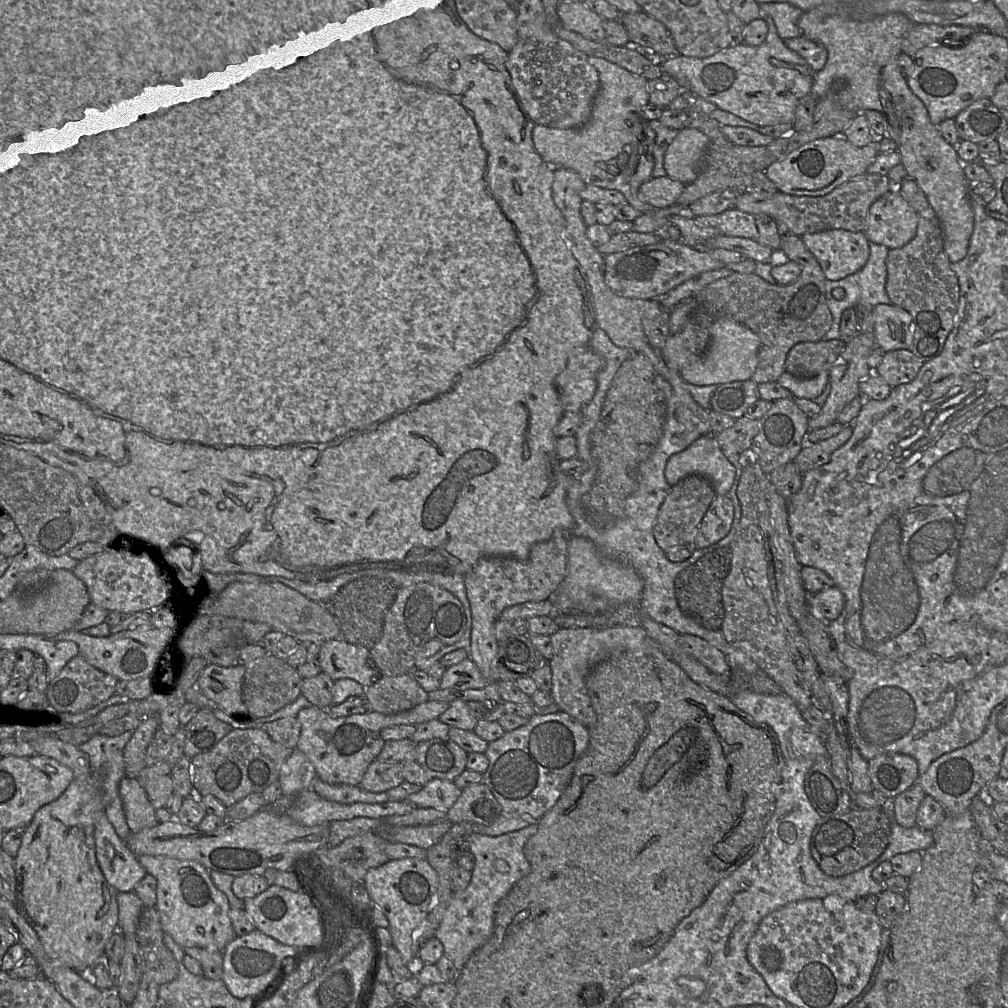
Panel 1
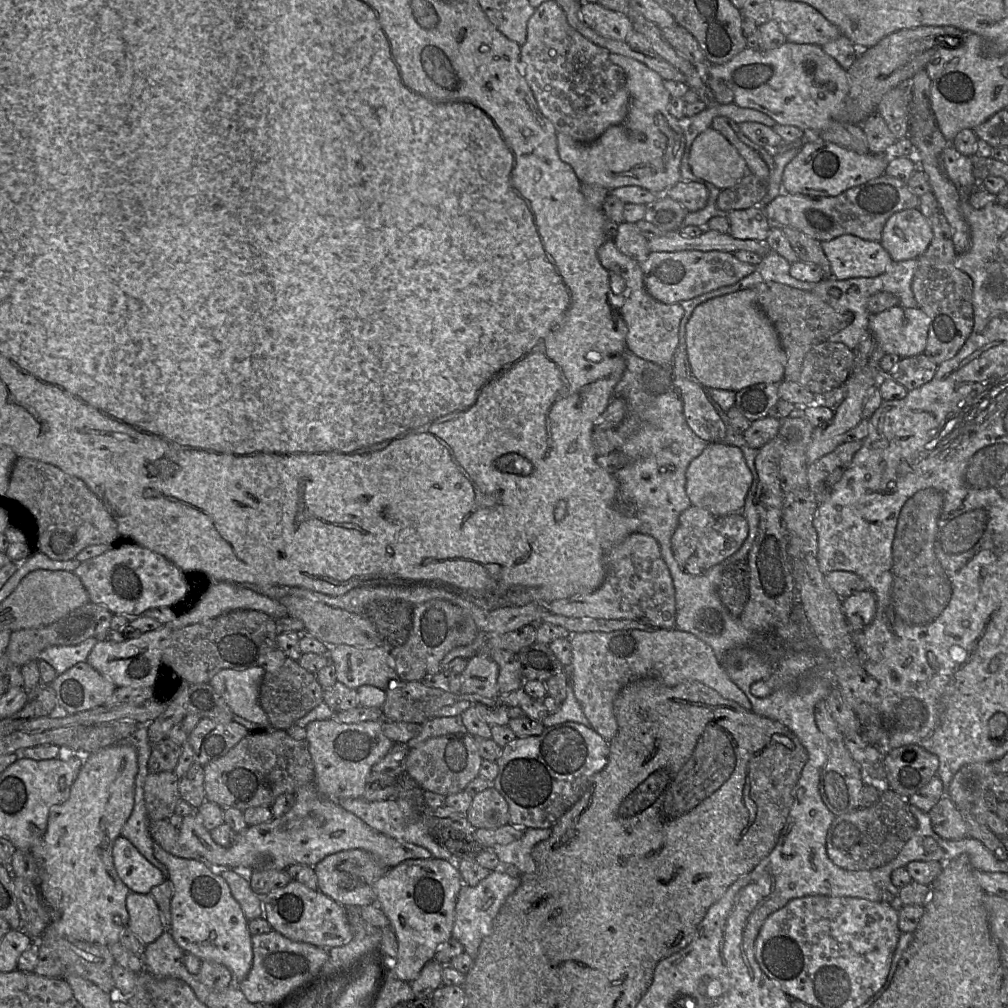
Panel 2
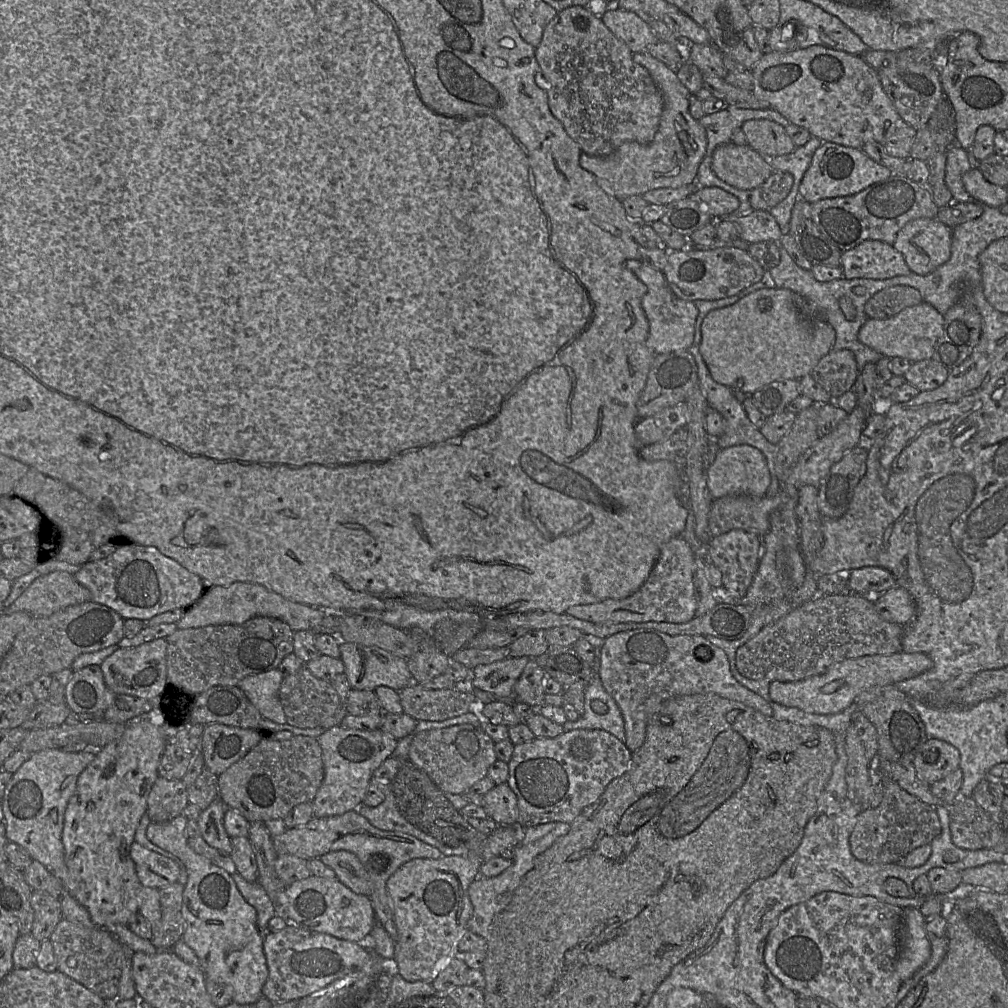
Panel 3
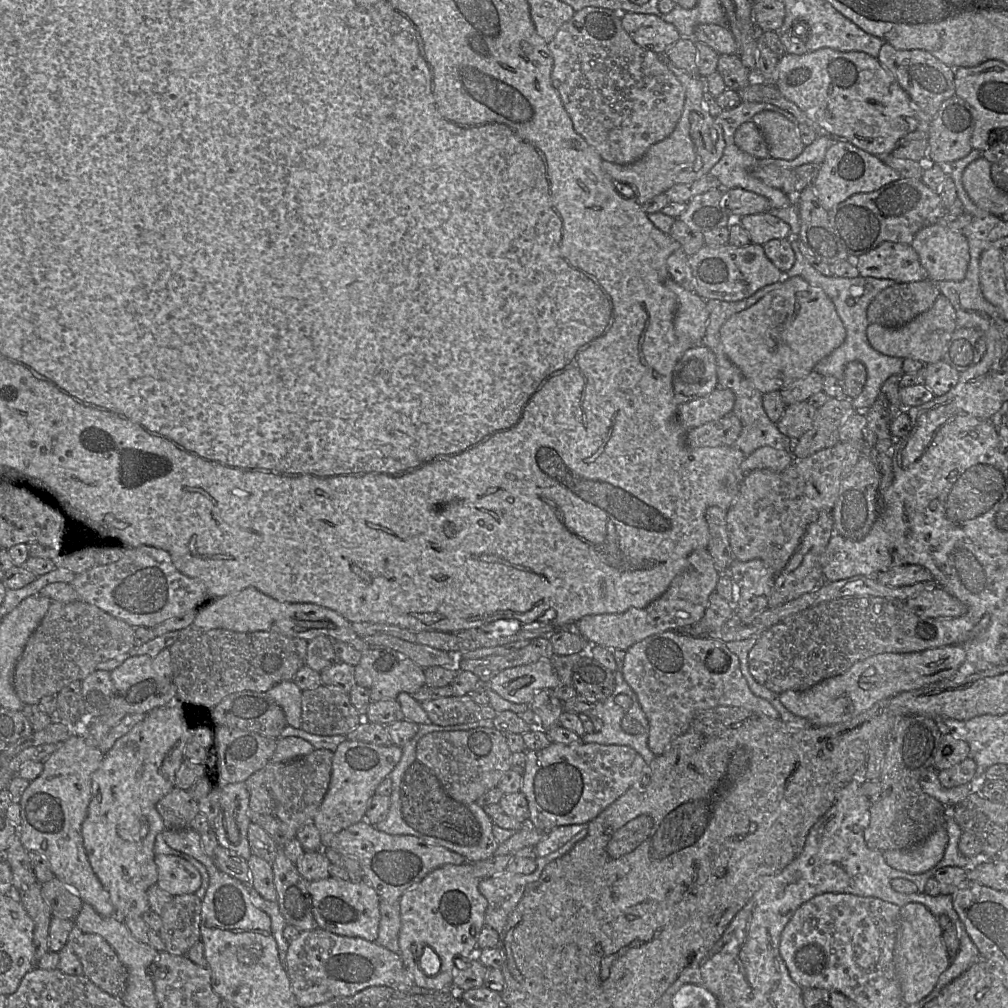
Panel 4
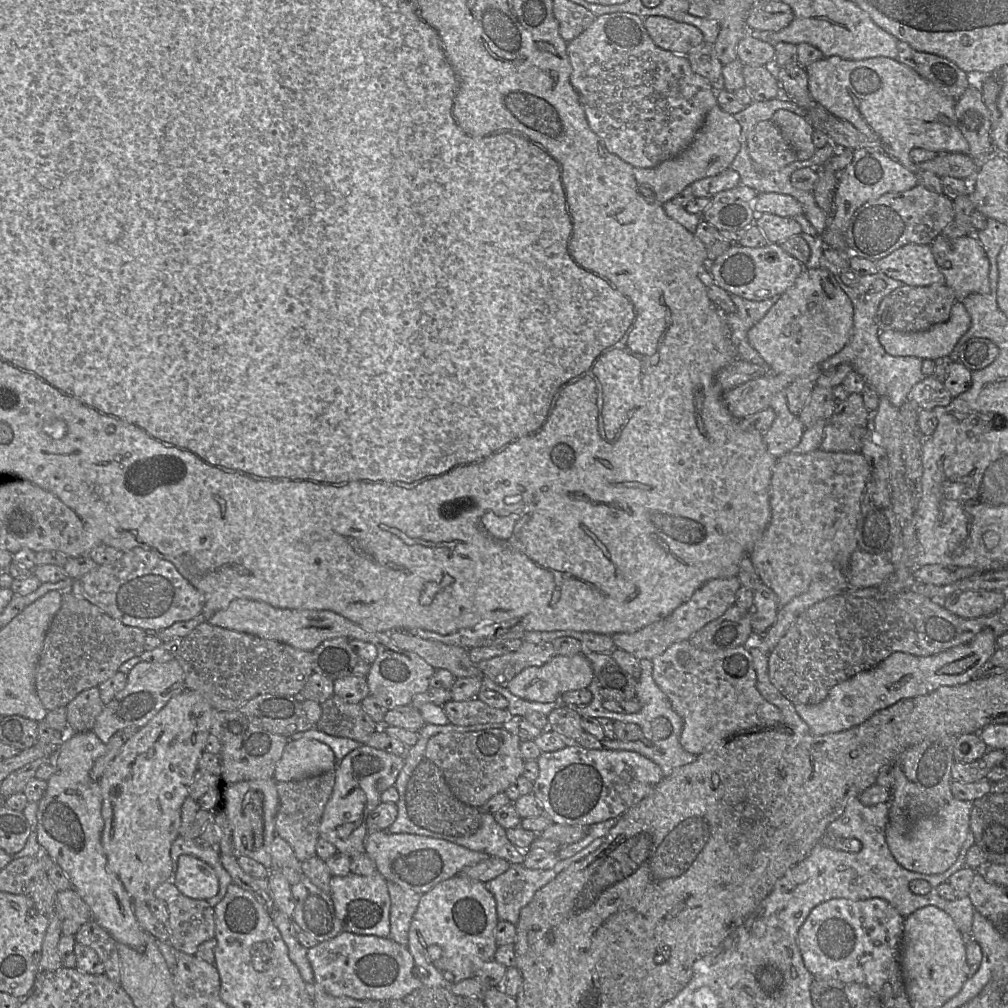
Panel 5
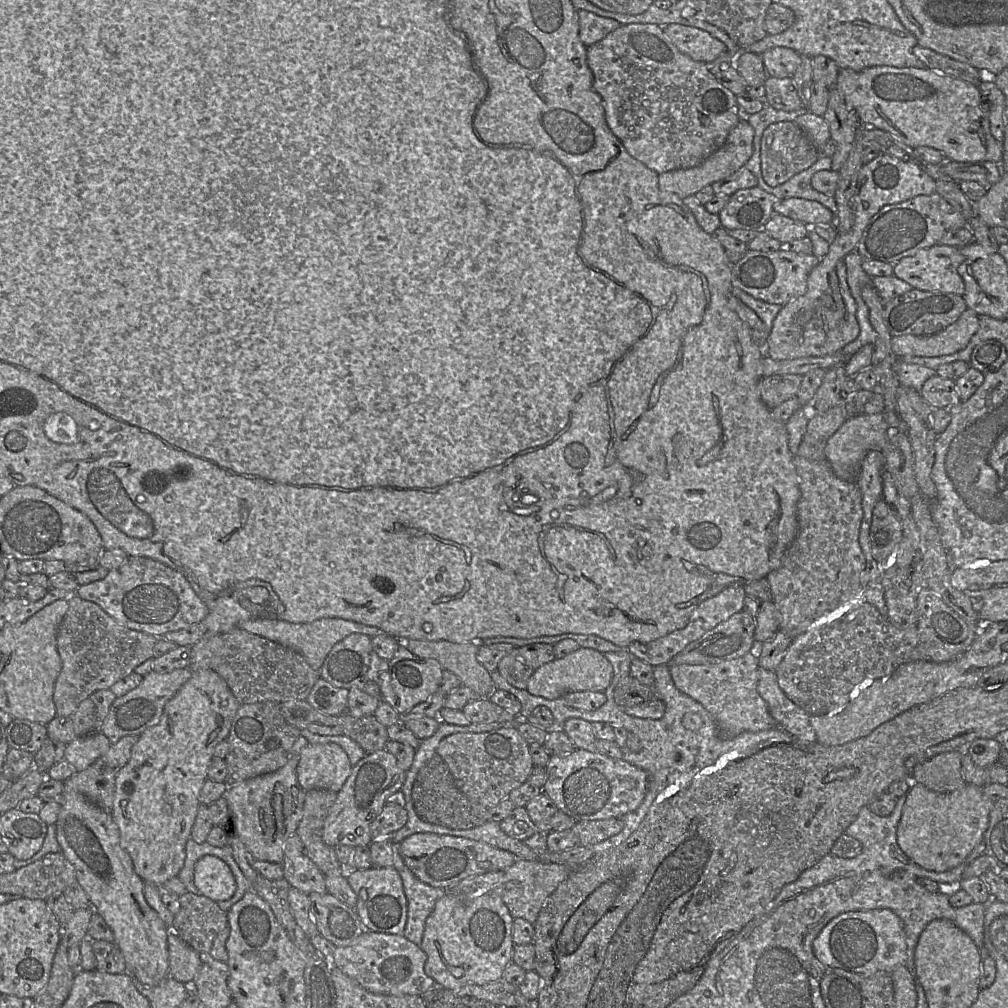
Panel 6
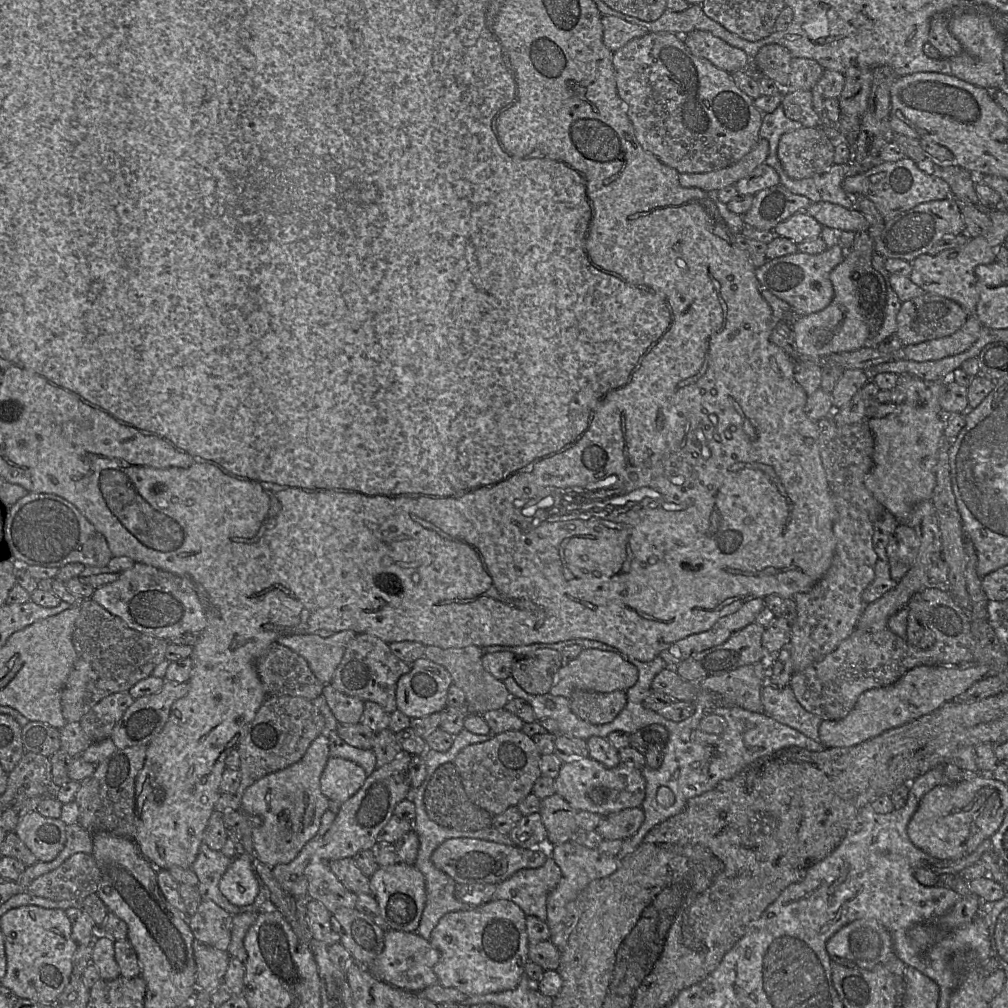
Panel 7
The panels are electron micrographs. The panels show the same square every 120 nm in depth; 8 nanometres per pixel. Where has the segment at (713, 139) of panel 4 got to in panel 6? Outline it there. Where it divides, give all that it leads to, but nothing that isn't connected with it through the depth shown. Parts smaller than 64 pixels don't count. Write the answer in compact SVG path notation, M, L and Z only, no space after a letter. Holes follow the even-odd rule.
M742 119L729 133L725 143L699 165L688 169L677 169L658 174L658 185L662 191L676 194L684 199L695 195L706 186L727 178L745 166L753 154L754 129Z

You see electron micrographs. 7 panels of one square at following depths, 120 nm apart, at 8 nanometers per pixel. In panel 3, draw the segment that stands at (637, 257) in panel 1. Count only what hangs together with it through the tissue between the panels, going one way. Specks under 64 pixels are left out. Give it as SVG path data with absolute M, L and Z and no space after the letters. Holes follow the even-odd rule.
M688 247L670 254L662 271L674 294L687 301L718 300L733 296L762 280L765 269L748 253L734 247L700 250Z

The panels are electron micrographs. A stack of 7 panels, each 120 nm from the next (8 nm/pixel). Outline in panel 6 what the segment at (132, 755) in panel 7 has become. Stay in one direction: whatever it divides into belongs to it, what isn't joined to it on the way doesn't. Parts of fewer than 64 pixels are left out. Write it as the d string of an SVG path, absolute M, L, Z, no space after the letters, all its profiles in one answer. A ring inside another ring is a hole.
M125 736L115 744L111 744L109 750L91 764L86 770L76 772L69 779L64 781L64 788L67 792L78 792L88 800L98 805L107 813L113 809L115 795L115 781L118 772L128 763L131 757L131 750L137 742L137 736Z

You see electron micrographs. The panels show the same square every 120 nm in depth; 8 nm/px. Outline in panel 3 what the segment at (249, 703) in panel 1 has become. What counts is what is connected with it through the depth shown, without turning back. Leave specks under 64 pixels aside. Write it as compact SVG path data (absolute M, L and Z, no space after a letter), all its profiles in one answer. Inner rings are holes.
M305 666L293 674L284 676L279 689L279 699L287 724L301 729L320 727L342 706L340 697L332 684L317 678Z

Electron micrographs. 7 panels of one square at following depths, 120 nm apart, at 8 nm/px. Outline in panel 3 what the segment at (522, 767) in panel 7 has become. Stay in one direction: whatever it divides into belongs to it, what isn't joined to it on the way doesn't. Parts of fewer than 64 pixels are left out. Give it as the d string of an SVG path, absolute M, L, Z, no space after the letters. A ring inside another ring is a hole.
M468 724L419 733L410 746L408 759L424 770L443 793L452 795L470 792L497 761L495 742L480 727Z

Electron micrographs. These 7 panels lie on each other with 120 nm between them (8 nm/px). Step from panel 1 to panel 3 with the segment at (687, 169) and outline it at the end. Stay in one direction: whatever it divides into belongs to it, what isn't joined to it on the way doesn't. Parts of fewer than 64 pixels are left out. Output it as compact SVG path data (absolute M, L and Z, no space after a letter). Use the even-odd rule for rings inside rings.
M733 142L714 150L711 168L722 181L749 191L762 185L774 173L768 160L750 146Z

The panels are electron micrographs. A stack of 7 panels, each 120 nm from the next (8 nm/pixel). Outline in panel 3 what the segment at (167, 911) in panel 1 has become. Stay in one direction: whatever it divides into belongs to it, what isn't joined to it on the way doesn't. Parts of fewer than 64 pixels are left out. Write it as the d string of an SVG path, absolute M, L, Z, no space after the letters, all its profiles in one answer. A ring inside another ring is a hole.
M179 815L167 822L152 822L147 828L147 838L156 846L177 857L184 865L187 873L181 909L185 929L181 940L199 958L201 969L206 978L228 986L232 993L233 1002L241 1005L253 1004L262 998L262 987L268 978L268 967L263 950L264 936L257 927L257 911L244 899L229 873L198 855L188 845L186 824L187 819L183 815Z

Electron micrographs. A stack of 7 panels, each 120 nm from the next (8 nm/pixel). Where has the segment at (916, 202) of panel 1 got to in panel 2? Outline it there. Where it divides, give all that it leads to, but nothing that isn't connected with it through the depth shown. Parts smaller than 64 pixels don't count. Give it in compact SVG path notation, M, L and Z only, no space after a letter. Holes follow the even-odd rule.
M925 192L917 196L918 209L931 223L933 238L927 250L916 259L918 262L912 281L912 292L918 308L929 320L924 355L939 365L952 359L972 333L974 326L973 281L968 274L953 265L957 253L952 240L952 229L936 198L932 193Z

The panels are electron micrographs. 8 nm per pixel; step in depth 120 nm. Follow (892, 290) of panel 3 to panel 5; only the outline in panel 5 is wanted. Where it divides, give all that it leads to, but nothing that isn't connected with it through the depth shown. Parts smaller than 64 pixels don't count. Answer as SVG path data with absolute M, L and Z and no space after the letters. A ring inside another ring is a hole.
M903 285L880 303L876 322L881 331L919 332L949 319L952 306L957 302L956 295L946 285L909 286Z

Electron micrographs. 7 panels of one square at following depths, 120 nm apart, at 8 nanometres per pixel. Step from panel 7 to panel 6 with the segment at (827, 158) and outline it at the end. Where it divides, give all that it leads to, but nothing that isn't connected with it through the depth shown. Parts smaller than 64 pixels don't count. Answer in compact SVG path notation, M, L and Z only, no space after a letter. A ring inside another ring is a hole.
M795 121L769 125L761 138L760 160L763 180L770 186L787 182L794 175L808 169L822 155Z

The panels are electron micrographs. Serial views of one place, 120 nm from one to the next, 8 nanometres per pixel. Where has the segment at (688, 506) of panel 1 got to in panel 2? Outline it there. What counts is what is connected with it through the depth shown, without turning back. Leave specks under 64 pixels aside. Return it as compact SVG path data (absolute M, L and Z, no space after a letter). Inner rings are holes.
M691 505L684 510L671 538L671 546L678 564L686 562L694 553L704 531L713 523L714 515L706 509Z

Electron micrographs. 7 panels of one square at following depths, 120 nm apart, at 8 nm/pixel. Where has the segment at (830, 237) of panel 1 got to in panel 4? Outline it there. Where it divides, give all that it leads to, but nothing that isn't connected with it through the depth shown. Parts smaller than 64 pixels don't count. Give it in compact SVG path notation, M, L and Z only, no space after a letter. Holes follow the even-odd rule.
M883 242L856 258L859 276L892 279L896 283L930 280L915 249L904 243Z

